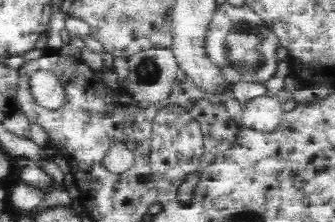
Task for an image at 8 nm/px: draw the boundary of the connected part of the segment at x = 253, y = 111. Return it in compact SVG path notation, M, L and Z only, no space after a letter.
M265 94L254 98L243 107L241 122L245 127L270 134L280 126L286 113L280 106L278 97L272 98Z

